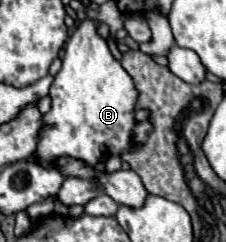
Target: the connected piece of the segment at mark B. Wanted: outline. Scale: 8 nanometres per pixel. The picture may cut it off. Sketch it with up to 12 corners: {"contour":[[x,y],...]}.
{"contour":[[93,20],[67,40],[33,152],[139,148],[139,92]]}

